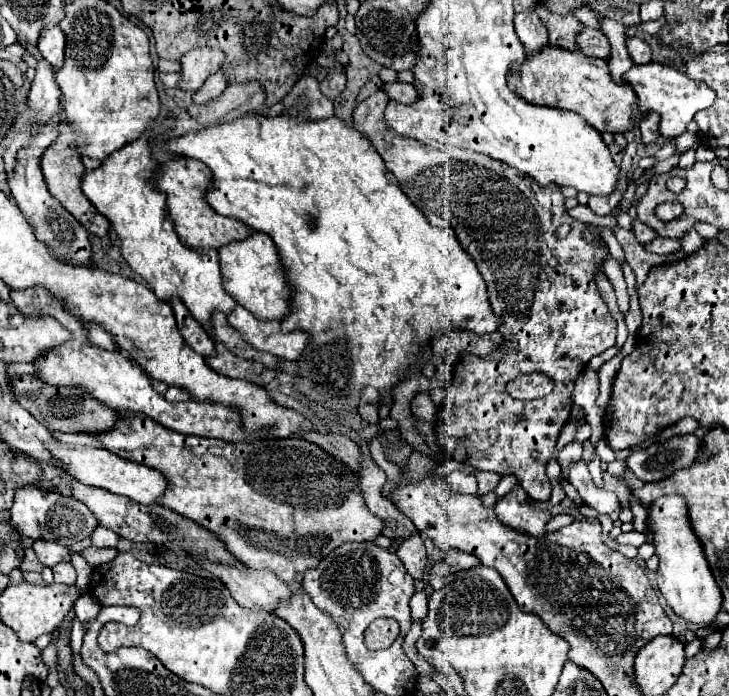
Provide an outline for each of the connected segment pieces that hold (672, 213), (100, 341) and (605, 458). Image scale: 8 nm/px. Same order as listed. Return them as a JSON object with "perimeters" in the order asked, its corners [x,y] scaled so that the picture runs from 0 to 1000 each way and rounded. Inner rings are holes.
{"perimeters":[[[[926,287],[909,293],[909,299],[901,302],[901,310],[907,316],[923,316],[923,313],[931,313],[934,307],[937,307],[937,296],[931,290],[926,290]]],[[[117,466],[119,477],[122,477],[122,489],[125,494],[136,497],[136,500],[144,500],[144,503],[158,503],[158,494],[155,489],[150,486],[150,480],[139,471],[139,468],[130,468],[130,466]]],[[[826,628],[818,638],[818,647],[827,664],[835,665],[845,659],[844,651],[835,642],[831,629]]]]}

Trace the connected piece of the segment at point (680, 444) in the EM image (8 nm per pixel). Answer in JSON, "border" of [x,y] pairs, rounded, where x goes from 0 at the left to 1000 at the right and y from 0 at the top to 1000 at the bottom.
{"border":[[[951,624],[926,626],[909,638],[893,638],[857,658],[860,672],[882,693],[901,693],[931,672],[951,667],[962,644],[962,629]]]}

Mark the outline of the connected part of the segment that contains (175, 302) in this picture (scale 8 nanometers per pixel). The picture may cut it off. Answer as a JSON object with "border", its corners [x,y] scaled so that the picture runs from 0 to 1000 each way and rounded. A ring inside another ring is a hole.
{"border":[[[235,428],[232,437],[240,448],[243,468],[246,468],[251,489],[278,514],[292,511],[295,509],[295,489],[287,486],[287,480],[281,480],[281,474],[276,474],[276,466],[270,466],[267,457],[262,457],[259,445],[254,445],[254,437],[246,428]]]}

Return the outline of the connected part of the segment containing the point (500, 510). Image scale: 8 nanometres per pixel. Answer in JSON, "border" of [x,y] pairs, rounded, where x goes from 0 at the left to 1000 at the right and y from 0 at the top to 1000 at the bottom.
{"border":[[[706,698],[706,704],[679,724],[682,747],[704,761],[715,761],[717,767],[742,770],[748,767],[748,753],[756,744],[756,739],[739,727],[731,727],[723,721],[726,713],[715,704],[715,698]]]}

